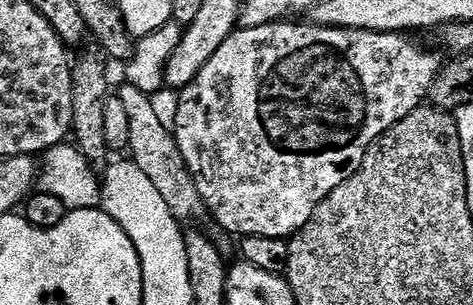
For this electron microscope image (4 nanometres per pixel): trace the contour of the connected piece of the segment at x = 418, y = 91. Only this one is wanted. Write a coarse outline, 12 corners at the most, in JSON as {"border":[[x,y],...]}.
{"border":[[236,29],[173,132],[227,231],[290,240],[424,106],[403,33]]}

